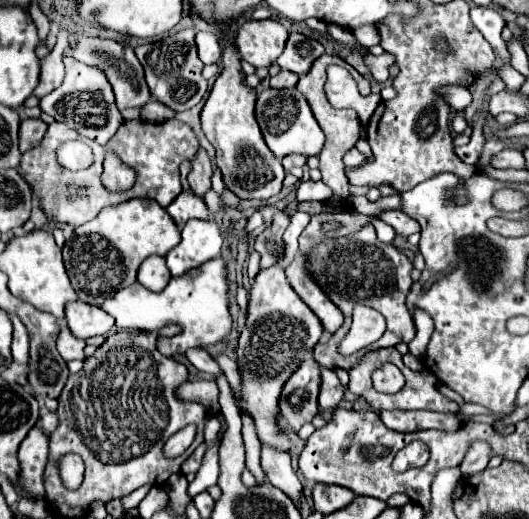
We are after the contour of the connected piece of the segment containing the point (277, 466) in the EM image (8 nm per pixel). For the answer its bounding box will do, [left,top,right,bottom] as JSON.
[262,444,302,498]

